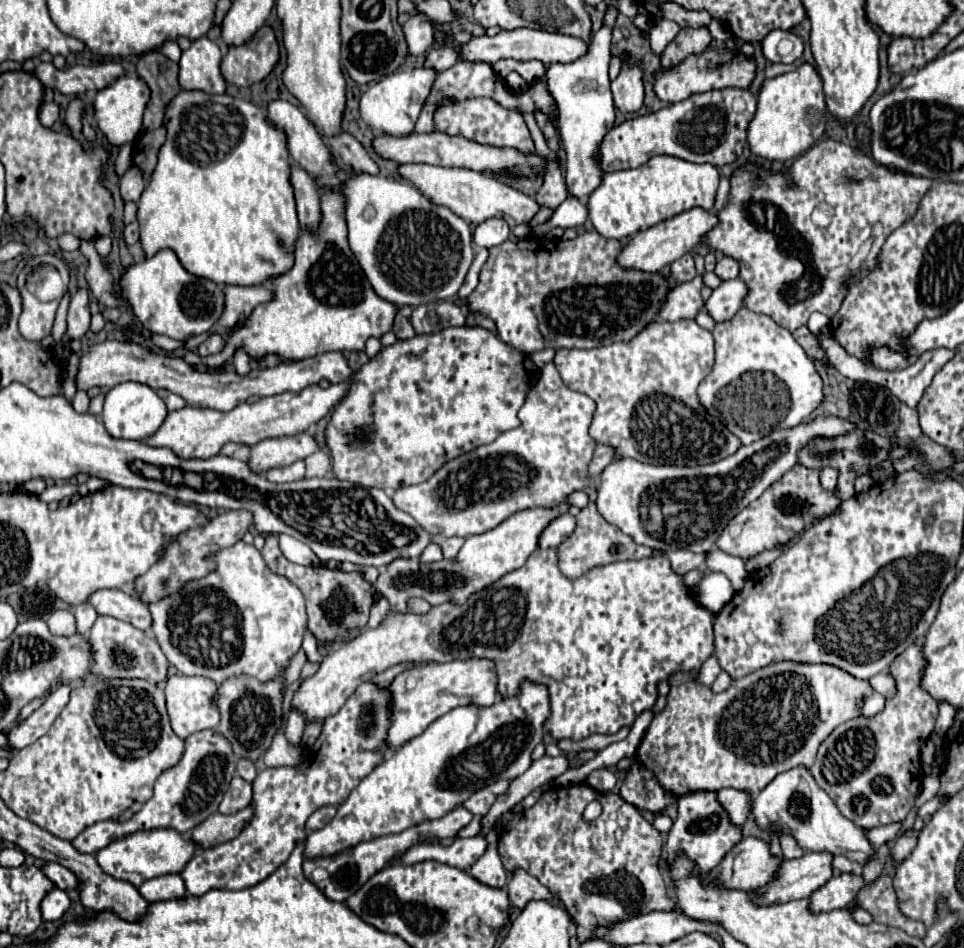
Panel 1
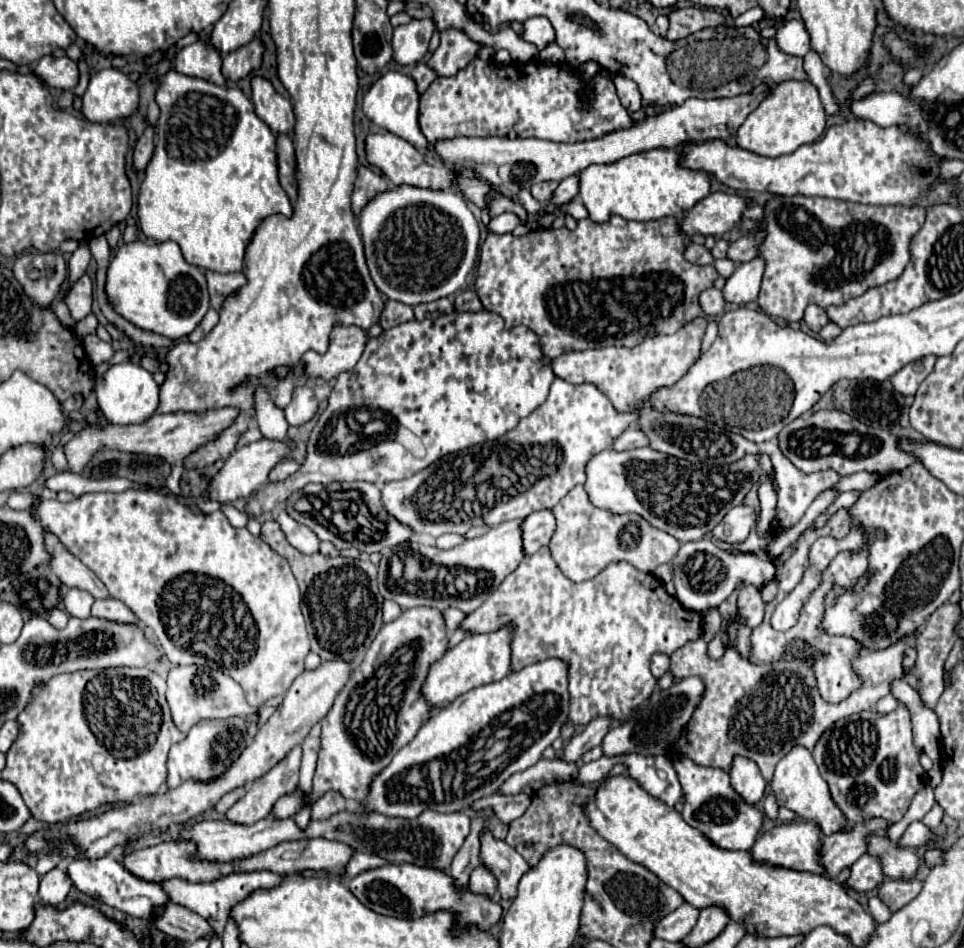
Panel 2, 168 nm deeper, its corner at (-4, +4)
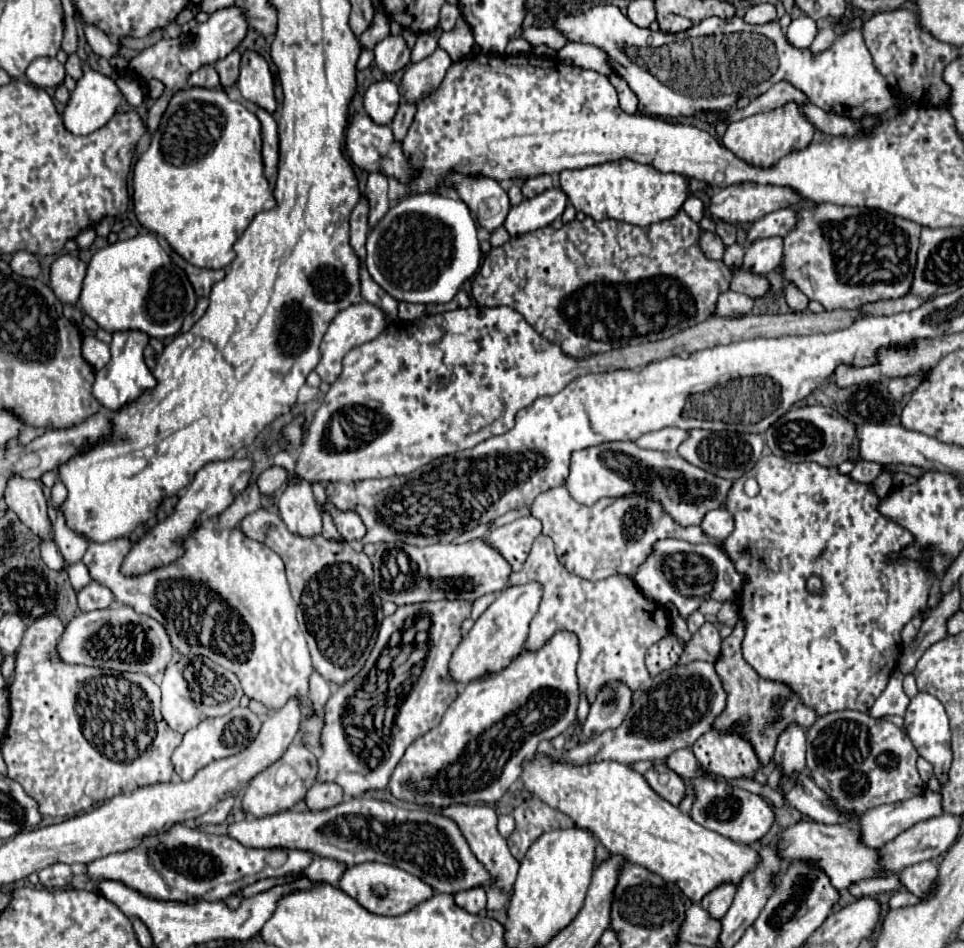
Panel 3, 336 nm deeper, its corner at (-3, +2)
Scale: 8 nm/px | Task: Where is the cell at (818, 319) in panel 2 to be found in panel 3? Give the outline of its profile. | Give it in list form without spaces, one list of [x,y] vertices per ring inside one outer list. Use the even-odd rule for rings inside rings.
[[[787,283],[785,285],[785,297],[787,297],[787,303],[793,311],[805,311],[807,309],[807,297],[793,285],[793,283]]]

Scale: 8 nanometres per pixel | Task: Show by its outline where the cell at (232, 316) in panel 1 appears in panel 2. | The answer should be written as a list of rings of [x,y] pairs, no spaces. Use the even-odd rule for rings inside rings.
[[[206,271],[206,277],[208,277],[208,289],[210,289],[210,303],[216,311],[220,311],[220,305],[224,305],[226,297],[240,291],[246,285],[244,273],[222,275],[222,273],[214,273],[214,271]]]

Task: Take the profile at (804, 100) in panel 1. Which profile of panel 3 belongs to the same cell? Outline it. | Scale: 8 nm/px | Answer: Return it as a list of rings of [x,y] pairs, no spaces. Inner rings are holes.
[[[787,103],[785,107],[767,111],[767,113],[757,113],[751,117],[745,117],[741,121],[729,123],[721,143],[727,147],[731,153],[735,153],[739,159],[745,163],[751,163],[755,167],[771,167],[775,165],[781,157],[805,149],[815,135],[815,127],[805,119],[801,109],[795,103]]]

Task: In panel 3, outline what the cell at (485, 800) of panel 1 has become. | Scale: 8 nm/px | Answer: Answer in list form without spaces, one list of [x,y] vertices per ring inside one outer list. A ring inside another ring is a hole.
[[[691,661],[687,665],[675,665],[655,675],[651,681],[651,689],[639,689],[635,693],[633,707],[617,729],[605,731],[595,739],[579,743],[575,749],[565,751],[559,759],[575,765],[609,759],[619,763],[637,763],[653,759],[661,761],[677,749],[691,747],[703,733],[707,733],[713,727],[713,721],[723,713],[725,705],[727,693],[713,663]]]

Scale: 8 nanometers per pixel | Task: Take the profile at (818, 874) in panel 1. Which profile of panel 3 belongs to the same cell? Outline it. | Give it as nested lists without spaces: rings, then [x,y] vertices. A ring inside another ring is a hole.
[[[929,791],[907,801],[875,807],[855,819],[863,833],[863,843],[869,847],[883,847],[893,841],[899,833],[907,831],[919,821],[937,817],[943,813],[941,793]]]

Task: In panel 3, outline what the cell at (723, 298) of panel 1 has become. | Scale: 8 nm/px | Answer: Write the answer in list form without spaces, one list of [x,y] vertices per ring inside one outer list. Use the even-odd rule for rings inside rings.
[[[783,237],[755,239],[745,253],[743,269],[767,275],[777,269],[783,261]]]

